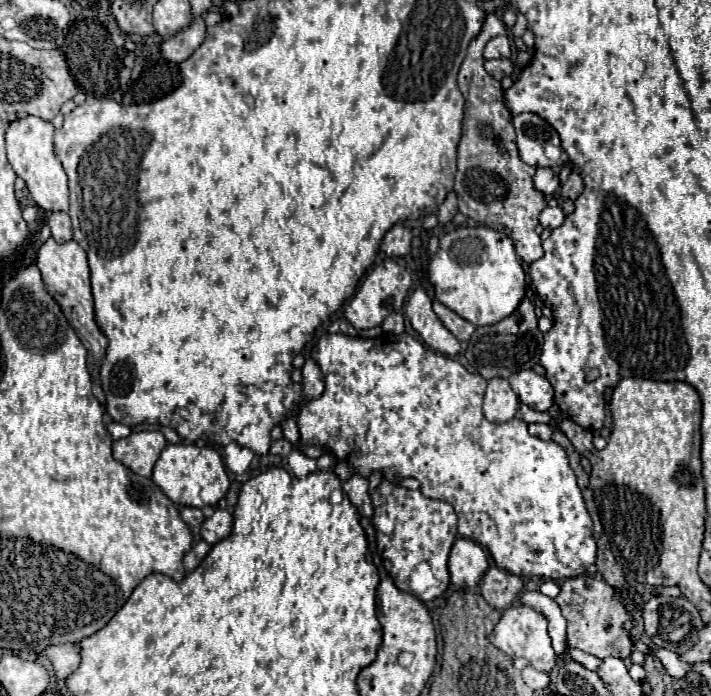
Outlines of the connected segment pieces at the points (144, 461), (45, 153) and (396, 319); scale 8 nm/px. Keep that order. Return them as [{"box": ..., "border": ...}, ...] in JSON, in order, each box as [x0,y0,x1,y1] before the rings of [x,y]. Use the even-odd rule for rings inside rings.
[{"box":[112,431,166,477],"border":[[[142,431],[142,433],[132,433],[126,439],[114,441],[112,453],[116,461],[132,469],[136,475],[150,477],[154,463],[158,461],[164,447],[166,439],[160,431]]]},{"box":[6,115,68,211],"border":[[[28,115],[16,119],[6,129],[6,151],[8,161],[14,167],[16,175],[20,175],[34,199],[34,203],[44,211],[68,211],[68,187],[66,187],[66,173],[62,163],[54,153],[54,125],[52,121]]]},{"box":[382,313,404,335],"border":[[[390,313],[382,323],[382,331],[388,333],[388,335],[404,333],[404,317],[402,317],[402,313]]]}]

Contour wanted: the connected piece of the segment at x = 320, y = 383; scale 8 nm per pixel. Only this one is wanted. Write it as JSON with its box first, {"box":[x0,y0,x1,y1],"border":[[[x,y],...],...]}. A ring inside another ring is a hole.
{"box":[302,359,324,399],"border":[[[306,359],[304,367],[302,367],[302,375],[304,375],[304,379],[302,379],[304,397],[306,399],[320,397],[324,393],[324,375],[314,359]]]}

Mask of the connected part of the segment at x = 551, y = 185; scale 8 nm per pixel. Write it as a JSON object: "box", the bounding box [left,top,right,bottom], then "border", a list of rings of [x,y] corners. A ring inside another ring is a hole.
{"box":[534,167,560,195],"border":[[[538,167],[534,173],[534,187],[544,195],[556,195],[560,189],[558,173],[552,167]]]}

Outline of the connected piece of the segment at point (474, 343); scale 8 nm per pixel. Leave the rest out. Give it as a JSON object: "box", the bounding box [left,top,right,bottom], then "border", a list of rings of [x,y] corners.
{"box":[466,297,542,379],"border":[[[524,297],[518,309],[510,317],[502,319],[496,325],[478,327],[474,331],[466,349],[466,359],[470,367],[484,379],[492,377],[508,379],[512,373],[518,373],[522,369],[532,369],[540,361],[540,353],[542,353],[542,333],[538,329],[538,317],[534,313],[532,301]]]}

